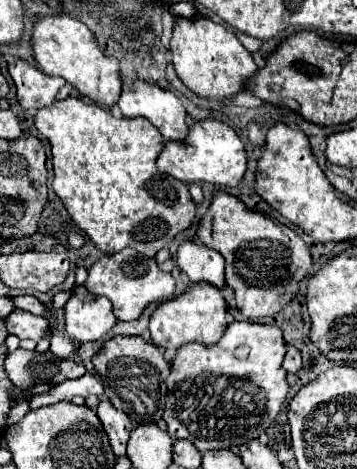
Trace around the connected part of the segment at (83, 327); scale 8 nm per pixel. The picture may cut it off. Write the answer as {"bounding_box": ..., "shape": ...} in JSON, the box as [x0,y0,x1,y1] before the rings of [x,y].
{"bounding_box":[65,286,117,340],"shape":[[[83,286],[73,288],[73,296],[65,304],[65,330],[73,340],[101,340],[115,324],[117,318],[107,298],[95,298]]]}

